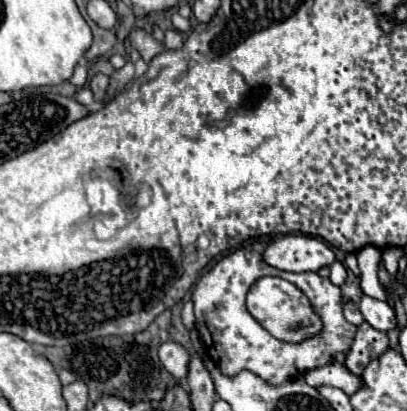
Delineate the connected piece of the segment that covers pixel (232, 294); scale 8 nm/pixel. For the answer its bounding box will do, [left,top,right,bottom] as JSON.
[191,245,355,385]

